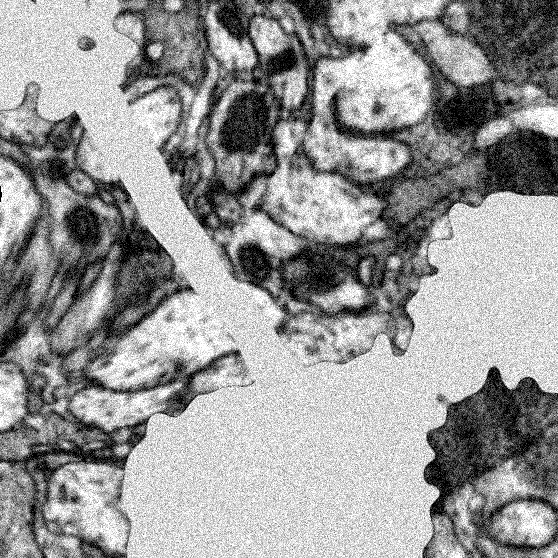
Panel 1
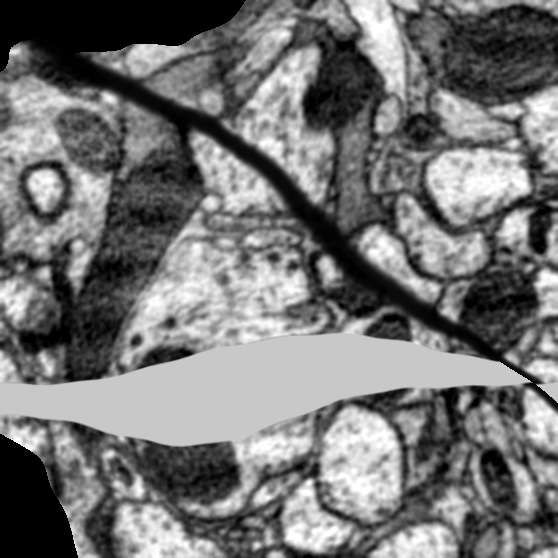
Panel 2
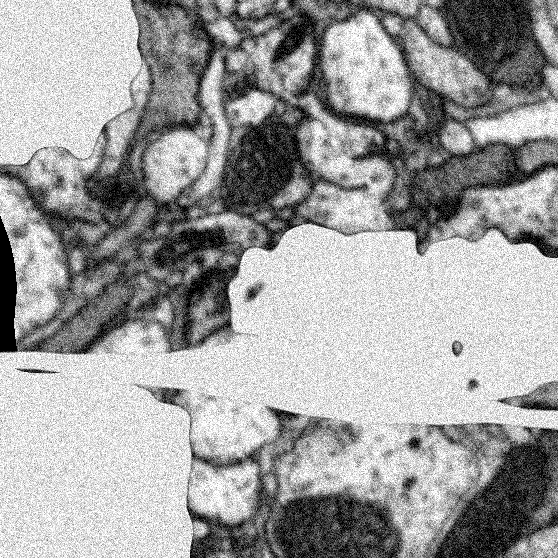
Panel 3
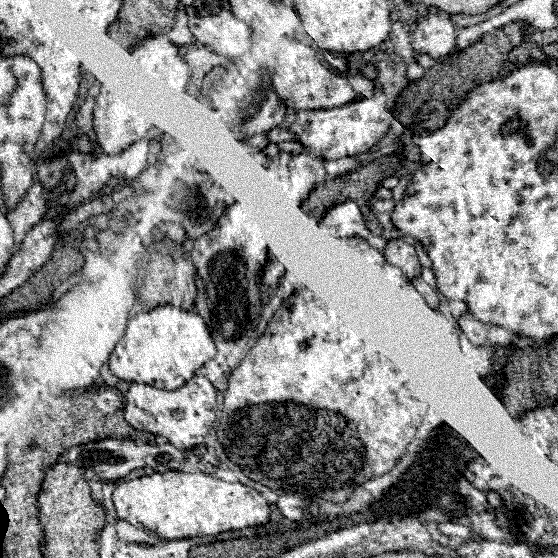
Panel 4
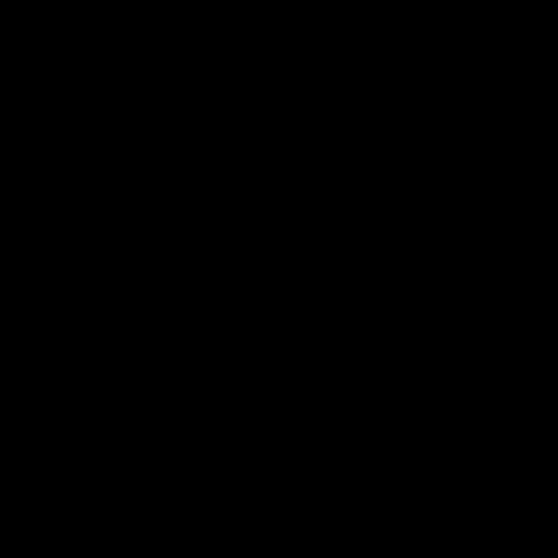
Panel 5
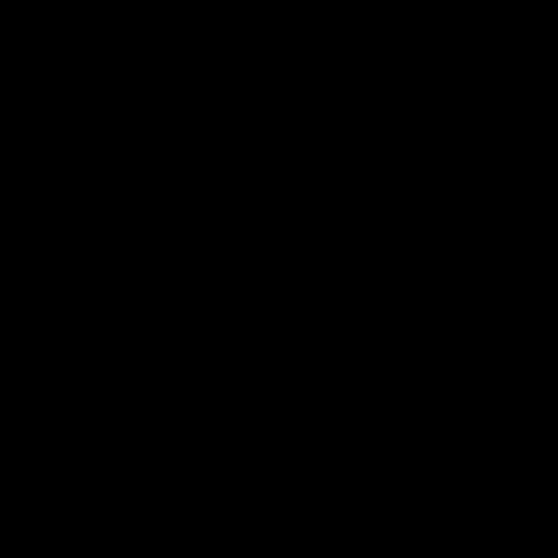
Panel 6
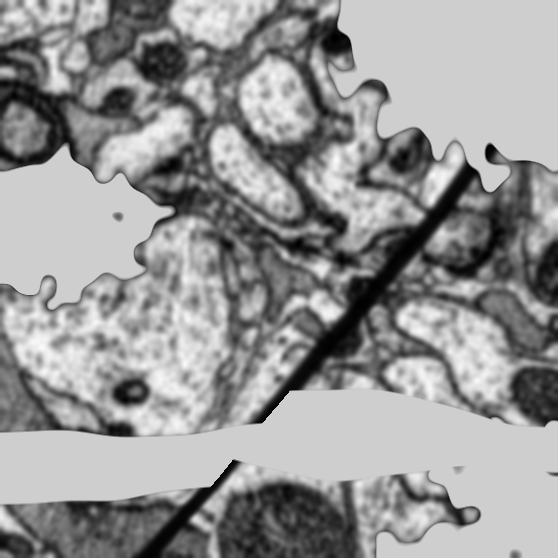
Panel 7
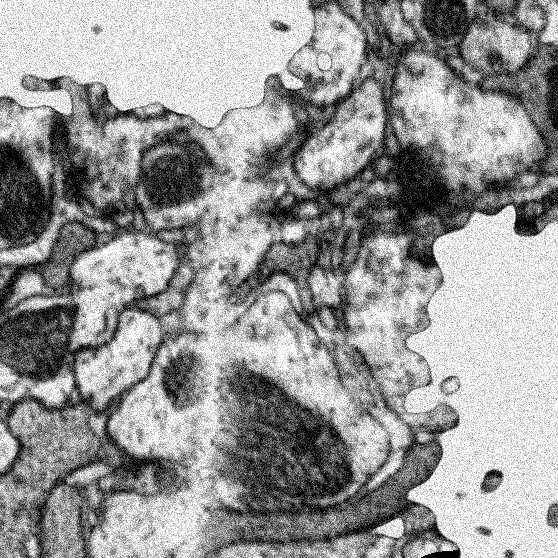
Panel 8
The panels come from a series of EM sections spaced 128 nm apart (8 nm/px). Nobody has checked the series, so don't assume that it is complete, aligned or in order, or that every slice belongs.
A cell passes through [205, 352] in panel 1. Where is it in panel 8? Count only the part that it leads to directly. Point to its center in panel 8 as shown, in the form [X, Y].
[130, 357]

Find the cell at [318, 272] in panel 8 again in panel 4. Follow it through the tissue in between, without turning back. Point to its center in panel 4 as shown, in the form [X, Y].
[398, 254]

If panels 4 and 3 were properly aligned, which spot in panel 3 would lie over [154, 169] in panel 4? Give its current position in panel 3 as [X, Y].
[211, 204]

